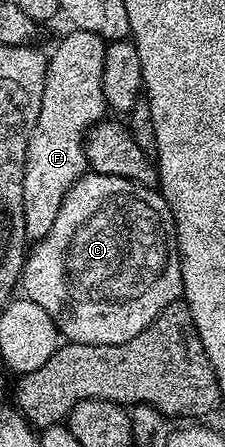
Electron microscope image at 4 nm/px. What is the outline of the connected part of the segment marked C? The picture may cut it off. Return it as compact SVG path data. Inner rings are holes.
M86 172L67 192L67 196L59 208L59 216L55 216L55 224L51 224L51 232L47 232L47 236L40 238L34 246L37 247L34 250L32 247L25 255L25 266L21 270L19 286L24 297L39 304L47 312L47 315L51 316L62 339L79 344L123 344L127 340L131 340L131 336L139 336L139 332L143 332L143 328L147 328L147 324L151 324L155 320L155 316L159 316L159 312L163 312L163 308L167 308L167 304L176 302L182 297L181 257L177 247L177 229L173 223L171 208L165 197L161 195L160 189L140 186L123 176Z

